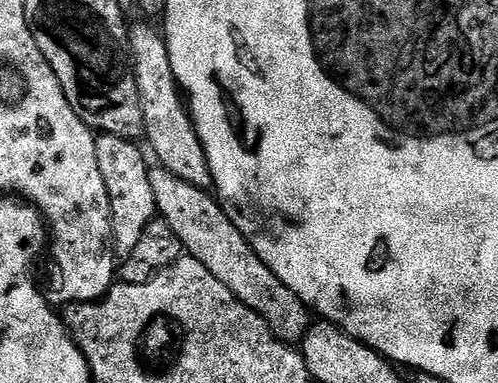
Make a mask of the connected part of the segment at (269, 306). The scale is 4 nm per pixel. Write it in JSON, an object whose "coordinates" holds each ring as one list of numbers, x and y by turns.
{"coordinates":[[163,168,150,169,150,188,154,188,157,215,164,218,178,240,182,240,187,257,198,260,214,280,226,284,239,302,246,304,246,308,253,310,268,325,279,342,303,343,304,333,310,325,309,307,297,294,290,292,266,264,262,264,258,252,254,252,242,232,234,228,219,201,209,191,186,184,186,180]]}

